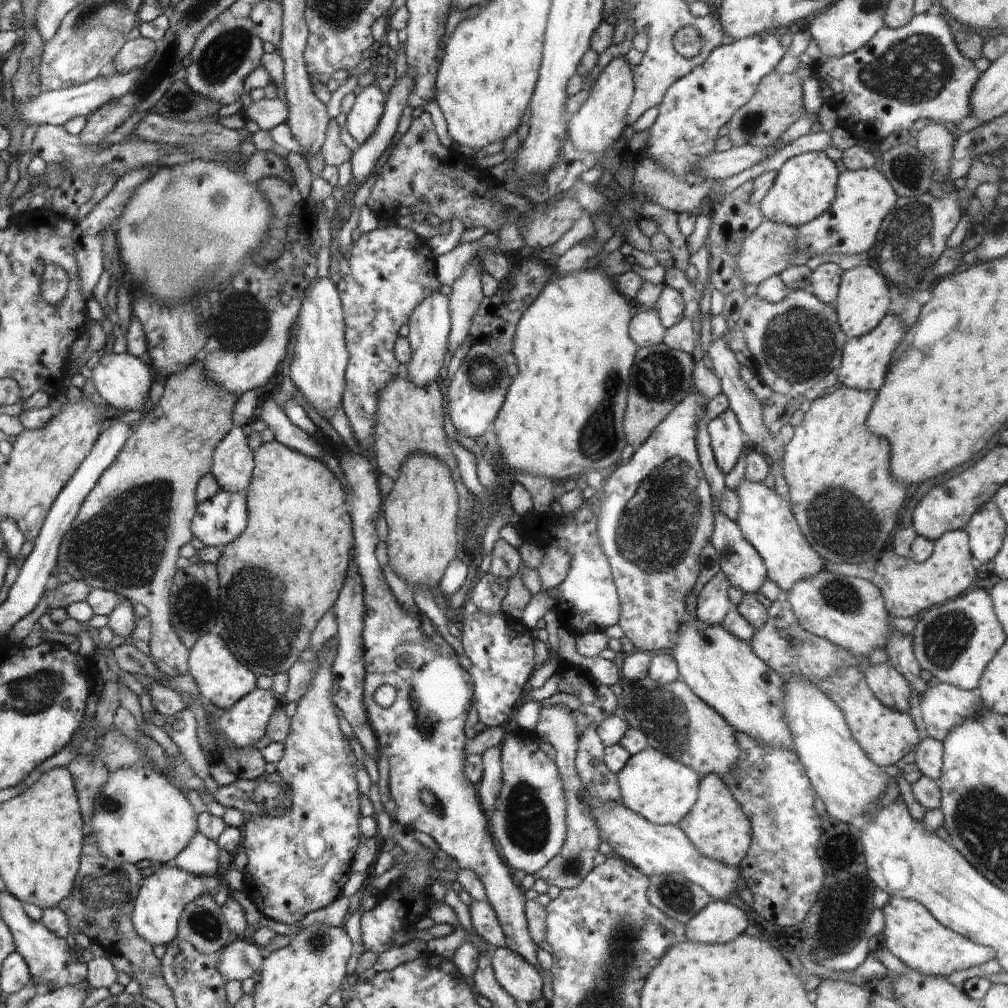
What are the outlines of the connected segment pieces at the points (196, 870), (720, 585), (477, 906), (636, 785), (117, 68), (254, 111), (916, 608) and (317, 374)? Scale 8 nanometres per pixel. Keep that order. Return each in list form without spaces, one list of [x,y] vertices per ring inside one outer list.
[[[199,833],[193,837],[189,847],[177,857],[174,865],[185,872],[207,876],[216,872],[218,858],[219,847],[214,841]]]
[[[722,571],[710,580],[700,591],[696,615],[707,624],[720,624],[730,611],[728,589],[730,582]]]
[[[474,901],[469,906],[472,915],[472,926],[476,934],[497,948],[506,947],[506,936],[496,917],[492,906],[488,902]]]
[[[651,747],[632,755],[626,766],[617,773],[622,804],[658,825],[679,825],[696,803],[700,780],[694,768]]]
[[[136,37],[127,41],[113,61],[112,68],[116,73],[142,70],[154,57],[157,42],[145,37]]]
[[[244,92],[240,105],[234,109],[239,111],[245,120],[256,122],[261,130],[268,132],[272,131],[276,126],[287,122],[290,110],[288,102],[279,98],[252,102],[249,95]]]
[[[965,530],[949,531],[935,542],[932,556],[924,563],[914,562],[907,557],[900,557],[893,550],[882,550],[872,560],[862,564],[844,564],[827,562],[826,570],[833,574],[857,577],[874,584],[882,594],[884,608],[888,615],[897,617],[912,617],[917,619],[923,612],[932,607],[957,599],[972,582],[977,573],[977,564],[972,557],[969,537]]]
[[[328,277],[317,279],[312,288],[303,295],[301,312],[298,312],[299,329],[290,364],[290,378],[302,392],[306,402],[329,420],[336,408],[342,405],[348,350],[345,342],[344,312],[337,286]]]

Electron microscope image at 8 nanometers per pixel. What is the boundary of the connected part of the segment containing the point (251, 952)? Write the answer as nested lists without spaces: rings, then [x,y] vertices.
[[[236,938],[221,951],[218,972],[225,983],[232,980],[243,982],[254,972],[261,970],[264,958],[259,946],[252,940]]]

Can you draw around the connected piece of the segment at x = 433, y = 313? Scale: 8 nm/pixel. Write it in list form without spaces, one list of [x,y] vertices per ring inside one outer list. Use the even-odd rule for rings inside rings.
[[[434,290],[430,296],[420,300],[420,304],[414,308],[408,318],[409,332],[408,344],[410,344],[412,357],[410,364],[406,365],[406,371],[410,380],[417,386],[426,386],[430,382],[439,382],[444,376],[443,367],[447,363],[448,340],[450,333],[450,306],[449,296],[439,290]]]

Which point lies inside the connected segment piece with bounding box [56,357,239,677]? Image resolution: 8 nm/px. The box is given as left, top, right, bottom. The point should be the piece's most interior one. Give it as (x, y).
(126, 537)

